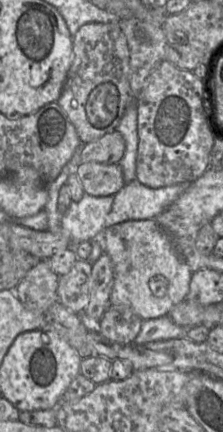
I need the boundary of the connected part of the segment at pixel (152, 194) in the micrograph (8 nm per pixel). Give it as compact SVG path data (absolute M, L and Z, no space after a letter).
M135 178L114 196L104 227L128 220L155 219L179 198L189 184L181 183L154 189L144 186Z

